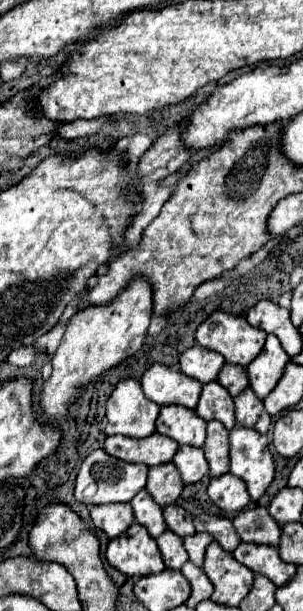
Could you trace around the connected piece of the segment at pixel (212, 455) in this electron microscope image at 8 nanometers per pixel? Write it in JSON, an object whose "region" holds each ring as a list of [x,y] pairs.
{"region":[[[207,423],[207,439],[203,451],[211,477],[219,477],[229,471],[229,431],[223,427],[223,423]]]}

